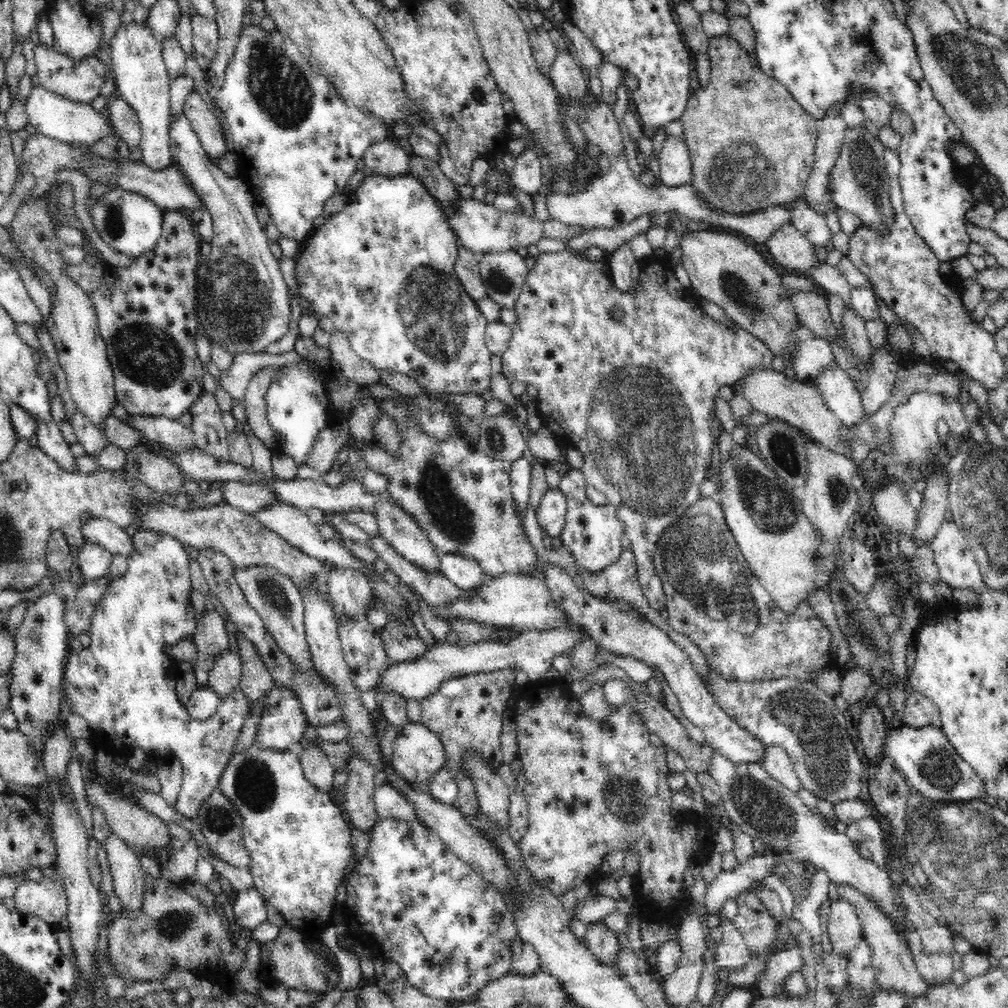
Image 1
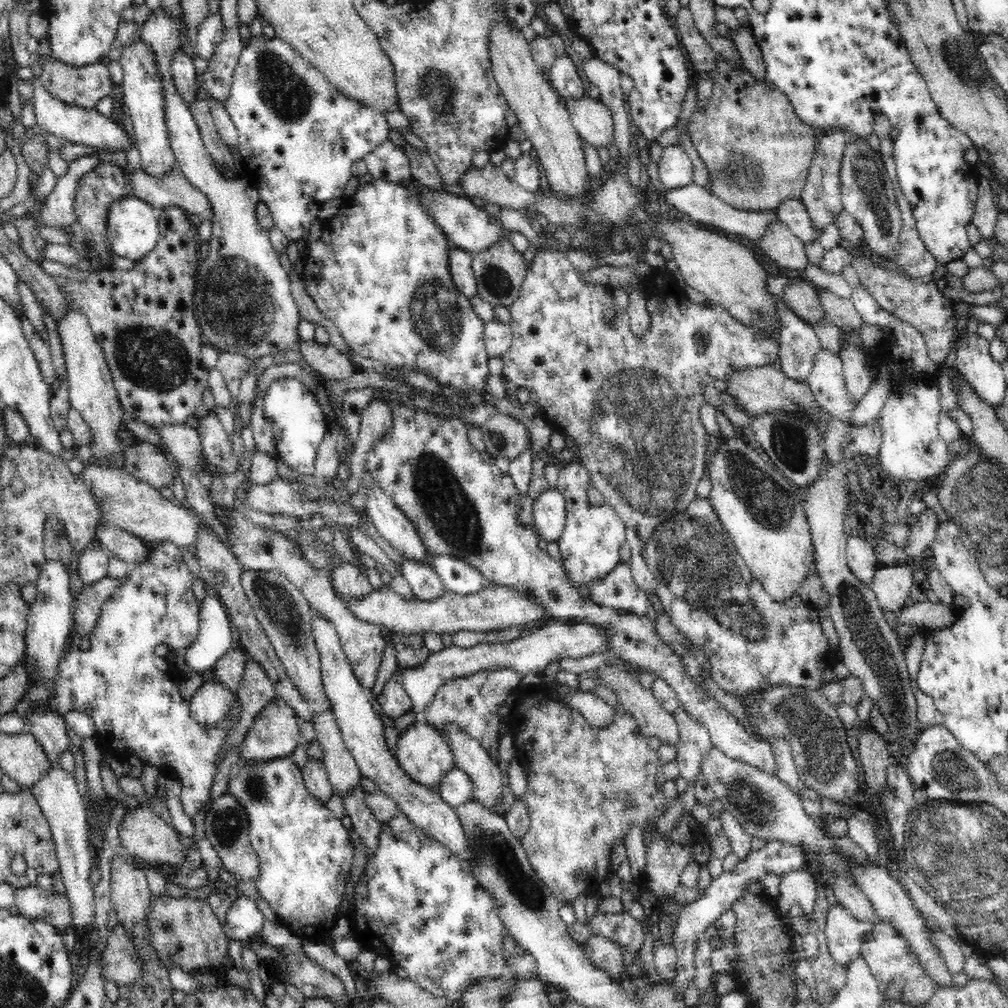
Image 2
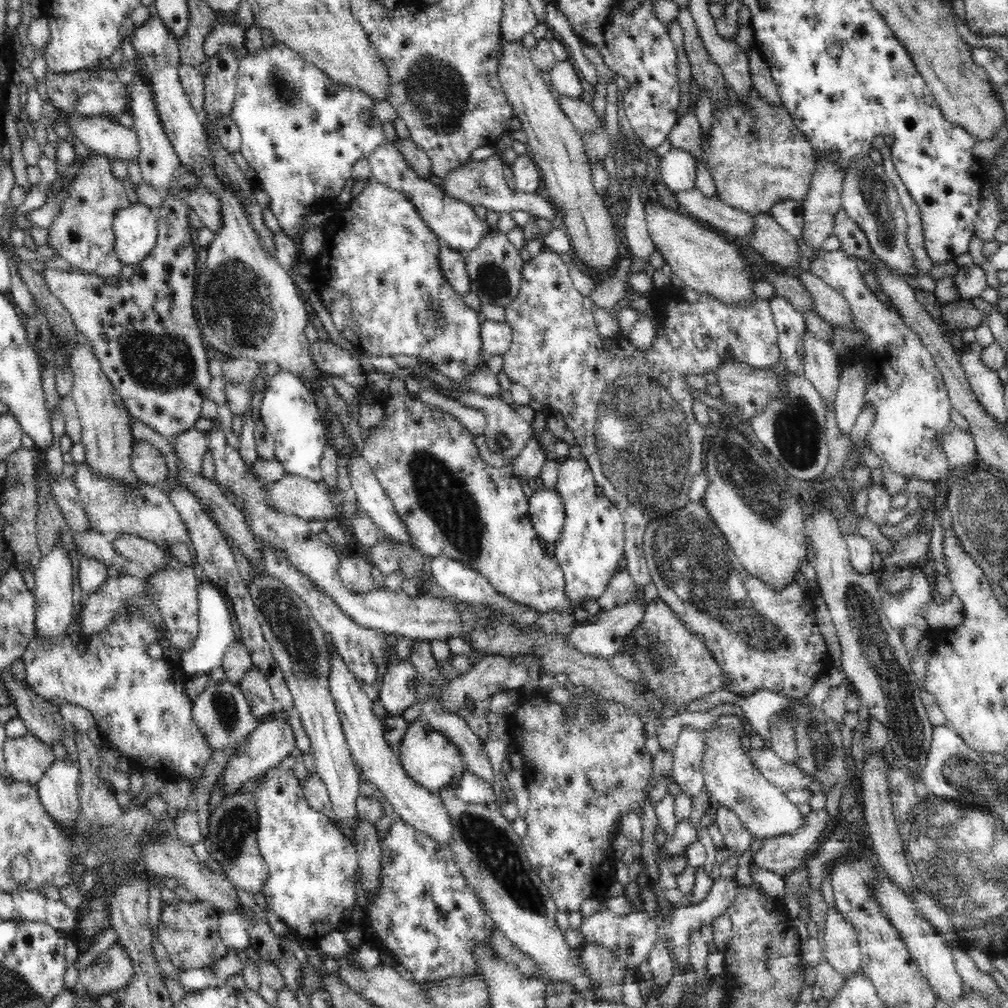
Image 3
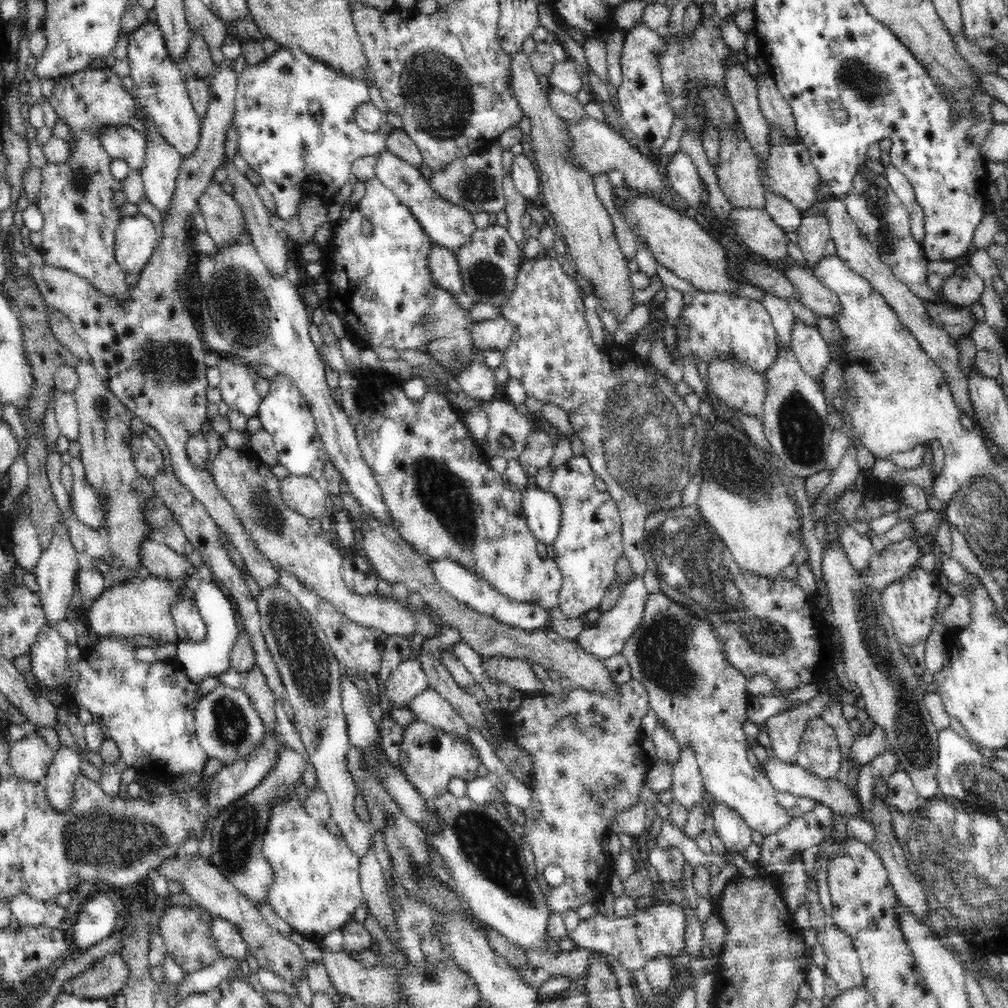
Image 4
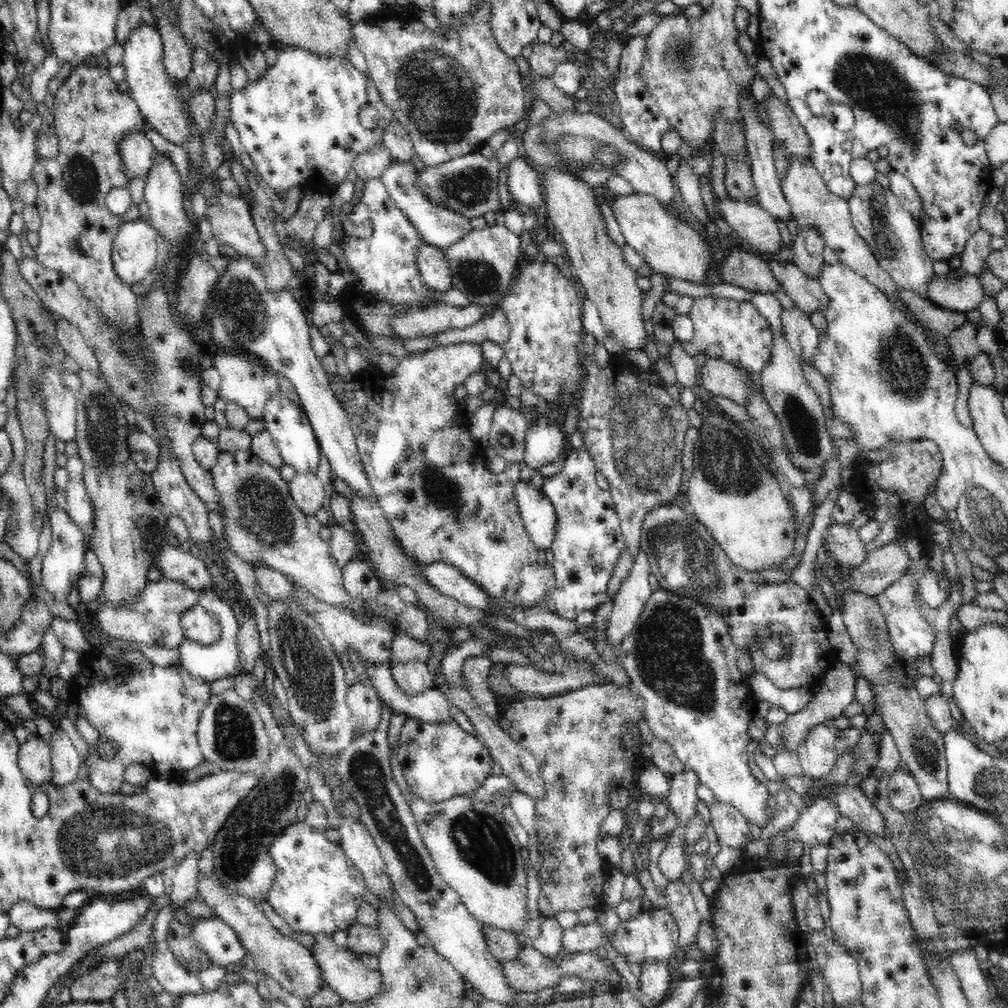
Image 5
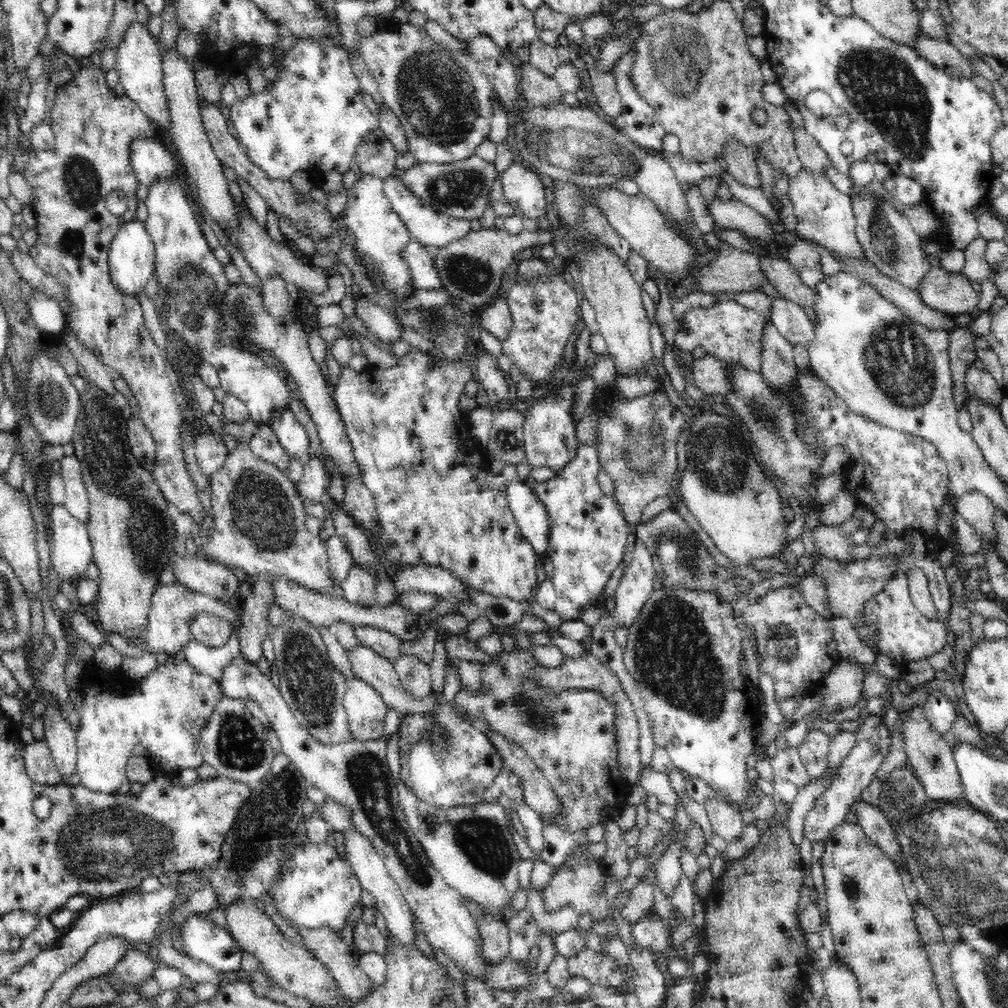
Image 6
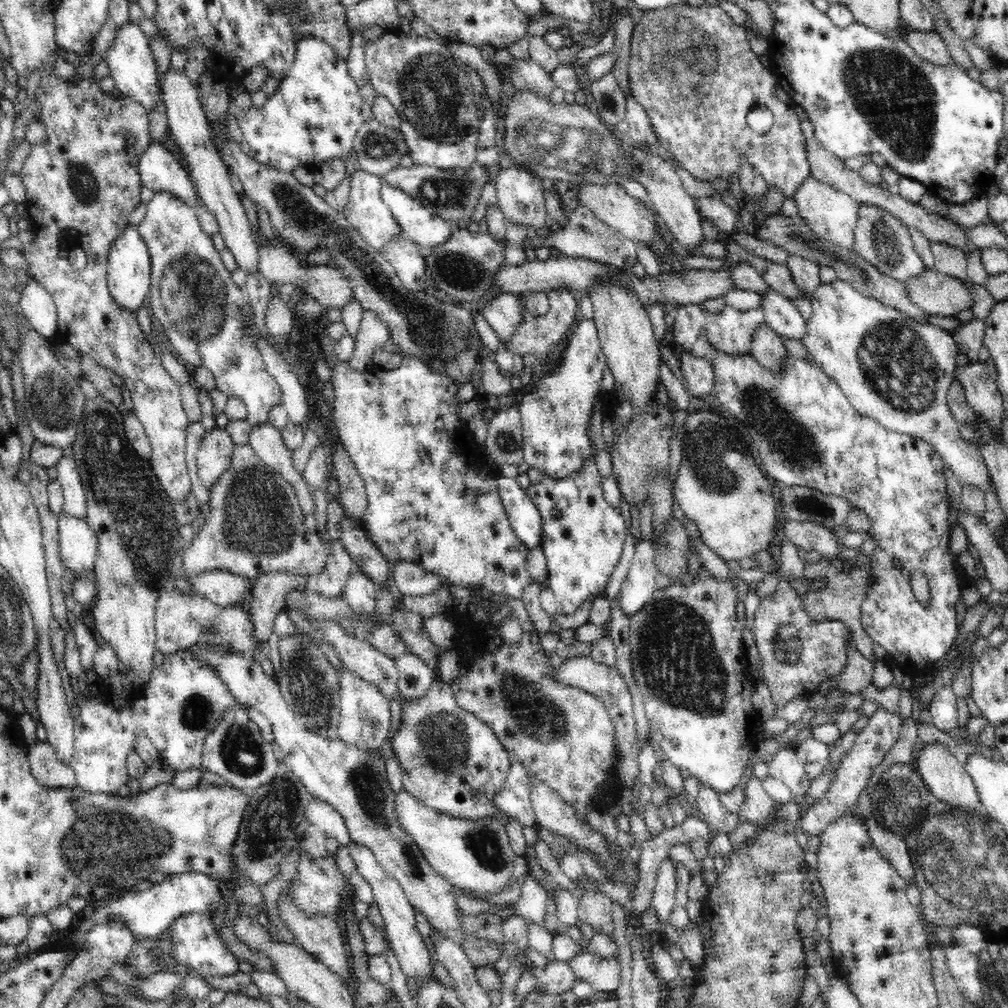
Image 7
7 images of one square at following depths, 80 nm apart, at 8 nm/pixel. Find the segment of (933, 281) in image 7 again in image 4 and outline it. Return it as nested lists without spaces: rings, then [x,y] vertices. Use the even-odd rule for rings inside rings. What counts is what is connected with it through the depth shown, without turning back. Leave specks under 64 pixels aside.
[[[957,266],[956,271],[942,284],[937,296],[939,302],[958,307],[970,307],[978,301],[984,290],[984,280],[971,266]]]

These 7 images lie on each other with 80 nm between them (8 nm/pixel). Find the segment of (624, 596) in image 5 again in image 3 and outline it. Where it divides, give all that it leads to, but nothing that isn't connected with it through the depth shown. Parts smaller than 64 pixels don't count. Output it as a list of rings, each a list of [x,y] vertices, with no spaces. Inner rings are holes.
[[[636,584],[636,594],[630,598],[626,605],[612,608],[608,611],[602,610],[592,620],[580,620],[579,625],[574,626],[572,632],[566,632],[566,634],[561,634],[561,636],[564,637],[564,641],[570,647],[584,655],[610,660],[620,652],[622,642],[627,640],[628,635],[632,634],[632,630],[636,630],[643,621],[645,613],[644,603],[646,603],[643,591],[644,587],[637,586]]]

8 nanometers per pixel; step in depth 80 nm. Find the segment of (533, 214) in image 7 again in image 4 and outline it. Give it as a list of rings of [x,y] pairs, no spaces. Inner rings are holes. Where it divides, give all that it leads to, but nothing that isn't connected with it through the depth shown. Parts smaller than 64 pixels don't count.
[[[524,154],[515,156],[511,167],[511,178],[516,190],[522,194],[526,201],[536,202],[536,198],[542,192],[542,189],[540,187],[539,171],[531,156]]]

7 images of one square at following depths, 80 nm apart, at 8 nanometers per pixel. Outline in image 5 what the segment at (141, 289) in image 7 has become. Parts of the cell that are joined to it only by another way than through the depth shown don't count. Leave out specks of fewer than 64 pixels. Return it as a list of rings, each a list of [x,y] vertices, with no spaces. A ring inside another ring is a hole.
[[[146,219],[120,225],[112,245],[113,271],[126,285],[147,282],[155,268],[156,233]]]

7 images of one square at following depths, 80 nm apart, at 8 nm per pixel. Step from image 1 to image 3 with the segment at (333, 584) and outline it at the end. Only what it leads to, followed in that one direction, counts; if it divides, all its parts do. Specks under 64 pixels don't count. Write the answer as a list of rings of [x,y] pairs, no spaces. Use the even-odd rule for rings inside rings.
[[[350,551],[341,556],[339,562],[339,577],[349,591],[356,594],[366,594],[378,588],[371,571],[372,563],[362,557],[350,557]]]

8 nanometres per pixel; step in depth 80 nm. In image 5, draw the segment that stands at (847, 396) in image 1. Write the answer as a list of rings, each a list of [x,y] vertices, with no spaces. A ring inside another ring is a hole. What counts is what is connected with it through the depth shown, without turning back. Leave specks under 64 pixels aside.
[[[799,308],[782,310],[782,331],[801,362],[809,362],[817,350],[819,331],[810,321],[809,313]]]

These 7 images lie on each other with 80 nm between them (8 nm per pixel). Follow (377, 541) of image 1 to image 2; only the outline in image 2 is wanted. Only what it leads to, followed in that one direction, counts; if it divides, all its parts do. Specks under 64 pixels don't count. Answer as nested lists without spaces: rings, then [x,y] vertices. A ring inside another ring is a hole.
[[[398,558],[398,560],[401,563],[401,574],[417,598],[426,600],[440,598],[440,595],[447,592],[440,582],[440,577],[429,564],[414,559]]]

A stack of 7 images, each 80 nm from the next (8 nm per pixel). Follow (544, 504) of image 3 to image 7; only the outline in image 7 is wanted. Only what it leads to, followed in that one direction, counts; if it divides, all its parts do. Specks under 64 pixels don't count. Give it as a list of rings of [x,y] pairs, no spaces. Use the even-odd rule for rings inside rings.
[[[501,471],[496,475],[496,490],[505,518],[518,539],[529,549],[541,546],[540,513],[526,496],[526,489],[520,487],[516,478]]]

